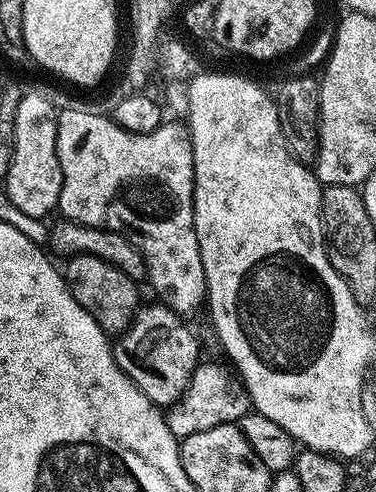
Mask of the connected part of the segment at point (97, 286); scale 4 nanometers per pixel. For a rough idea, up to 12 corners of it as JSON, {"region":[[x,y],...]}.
{"region":[[91,255],[65,260],[72,297],[107,336],[134,322],[139,284]]}

